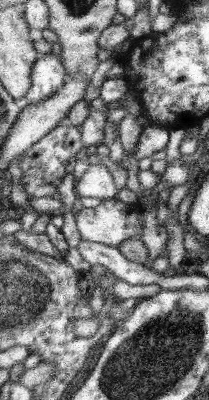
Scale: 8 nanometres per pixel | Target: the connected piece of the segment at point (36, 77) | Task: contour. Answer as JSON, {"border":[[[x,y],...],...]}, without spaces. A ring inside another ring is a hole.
{"border":[[[53,53],[40,55],[31,70],[31,86],[22,104],[32,104],[58,93],[64,85],[66,67],[60,57]]]}

